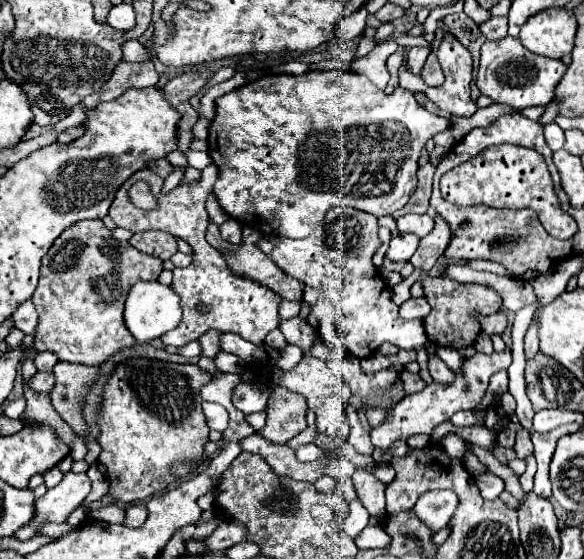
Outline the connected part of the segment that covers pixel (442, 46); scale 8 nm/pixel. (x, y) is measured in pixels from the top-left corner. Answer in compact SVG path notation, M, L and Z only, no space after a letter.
M442 26L442 38L440 44L432 50L442 66L446 82L440 87L427 87L420 76L406 72L402 66L399 68L398 77L400 87L411 92L424 92L440 110L448 112L450 116L472 116L476 112L476 104L470 100L470 82L472 82L472 56L470 52Z

